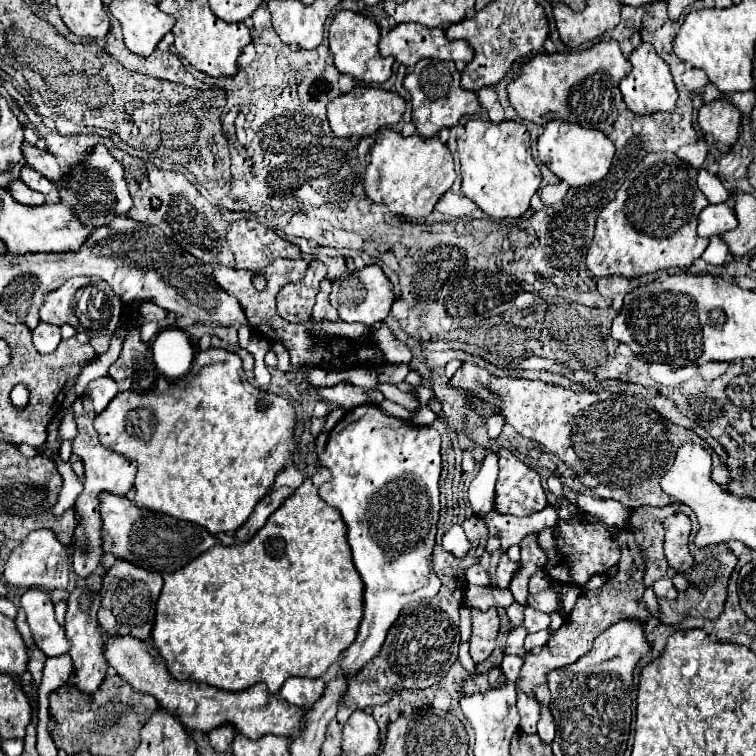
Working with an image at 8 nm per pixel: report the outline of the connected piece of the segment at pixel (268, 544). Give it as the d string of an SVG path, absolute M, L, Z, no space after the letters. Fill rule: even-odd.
M325 468L308 477L248 543L214 545L184 569L164 575L150 641L174 679L204 681L224 691L266 683L268 693L276 695L290 675L322 677L352 645L362 619L362 579L350 559L342 517L318 495L318 487L330 477Z

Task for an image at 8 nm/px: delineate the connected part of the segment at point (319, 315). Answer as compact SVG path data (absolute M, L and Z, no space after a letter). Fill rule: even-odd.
M324 279L320 284L320 291L316 297L316 303L313 307L312 319L320 321L328 319L329 321L341 321L338 312L330 306L329 295L332 289L332 282Z

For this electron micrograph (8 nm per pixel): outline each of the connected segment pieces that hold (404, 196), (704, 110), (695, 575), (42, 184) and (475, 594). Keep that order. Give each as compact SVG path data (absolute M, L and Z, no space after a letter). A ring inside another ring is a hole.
M392 129L378 133L370 151L370 163L364 177L364 189L370 199L384 203L392 213L406 217L426 217L438 199L452 187L456 179L450 149L438 139L422 139L418 135L404 137Z
M724 101L702 105L698 111L698 127L704 135L712 135L716 145L732 147L740 131L740 111Z
M722 543L714 547L704 547L698 549L690 545L690 553L694 555L694 565L684 571L682 575L688 579L688 589L678 595L676 601L662 601L660 611L662 611L662 623L666 625L676 625L686 617L704 617L704 619L716 619L724 611L726 603L726 591L728 591L728 579L736 567L736 555L732 549Z
M24 165L22 167L22 171L20 171L20 177L22 177L22 181L30 187L30 189L34 189L34 191L40 191L40 193L44 193L44 195L48 195L56 185L50 181L50 179L46 179L44 175L40 175L38 171L34 171L34 169L30 169L28 165Z
M468 585L464 593L464 602L470 608L478 608L483 611L497 606L507 608L509 604L512 604L512 599L508 599L508 591L510 592L509 589L500 590L491 586Z

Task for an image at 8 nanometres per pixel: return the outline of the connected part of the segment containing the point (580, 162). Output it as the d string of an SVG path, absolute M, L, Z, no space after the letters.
M550 121L544 127L544 133L538 137L538 157L540 161L560 177L560 181L570 187L582 187L604 179L612 159L616 155L616 145L598 129L584 129L574 123Z

